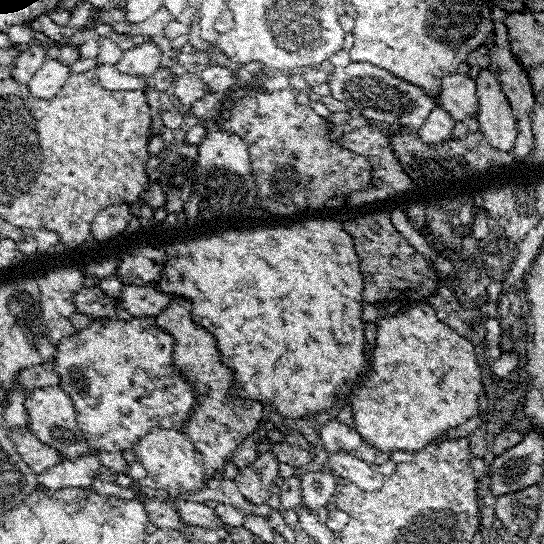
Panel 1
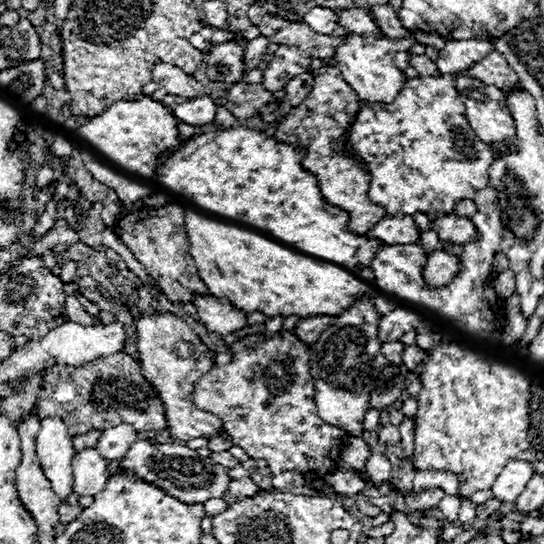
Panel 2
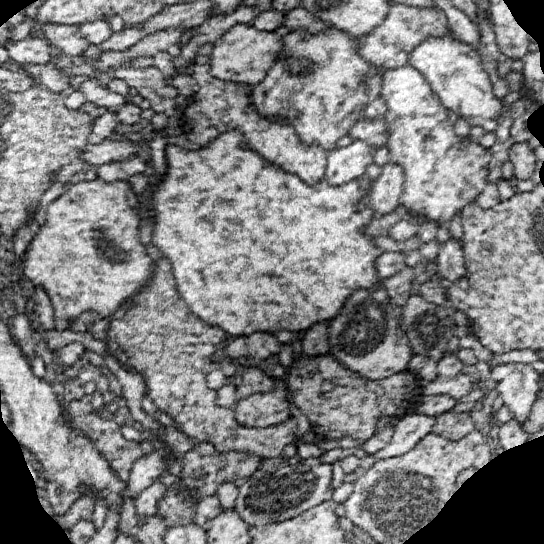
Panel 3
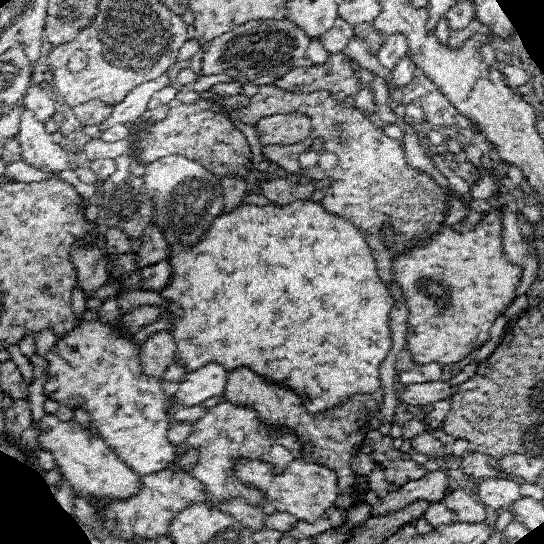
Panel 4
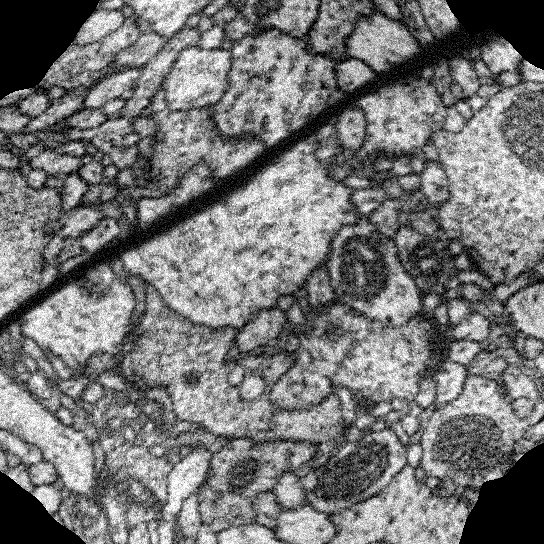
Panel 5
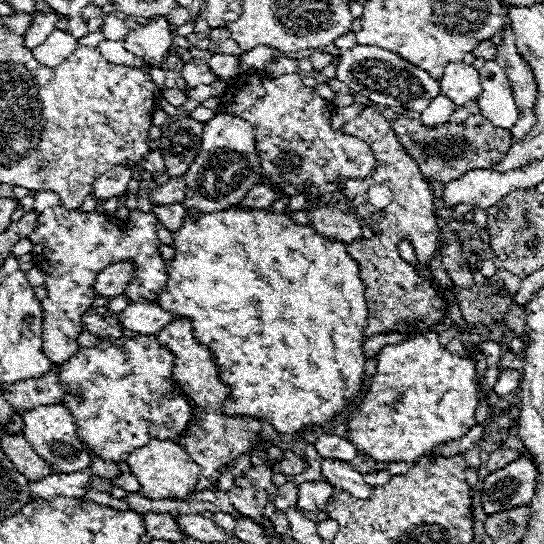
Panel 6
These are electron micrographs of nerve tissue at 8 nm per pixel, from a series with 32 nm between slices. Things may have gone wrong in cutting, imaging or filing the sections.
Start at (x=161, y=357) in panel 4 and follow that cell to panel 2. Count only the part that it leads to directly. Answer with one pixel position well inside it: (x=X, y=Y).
(x=439, y=266)

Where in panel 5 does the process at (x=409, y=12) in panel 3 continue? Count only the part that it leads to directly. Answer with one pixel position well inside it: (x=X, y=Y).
(x=336, y=16)

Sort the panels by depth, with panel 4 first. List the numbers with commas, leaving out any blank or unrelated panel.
4, 3, 5, 6, 1, 2

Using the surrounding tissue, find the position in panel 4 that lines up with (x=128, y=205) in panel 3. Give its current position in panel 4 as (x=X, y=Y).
(x=417, y=338)

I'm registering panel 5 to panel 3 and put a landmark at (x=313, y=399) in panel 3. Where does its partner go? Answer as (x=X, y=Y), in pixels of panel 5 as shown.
(x=343, y=362)

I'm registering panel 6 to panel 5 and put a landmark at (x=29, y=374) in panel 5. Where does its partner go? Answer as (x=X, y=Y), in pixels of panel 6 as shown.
(x=505, y=394)

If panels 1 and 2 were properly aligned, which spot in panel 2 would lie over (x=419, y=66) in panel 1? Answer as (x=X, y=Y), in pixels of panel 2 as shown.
(x=130, y=501)

